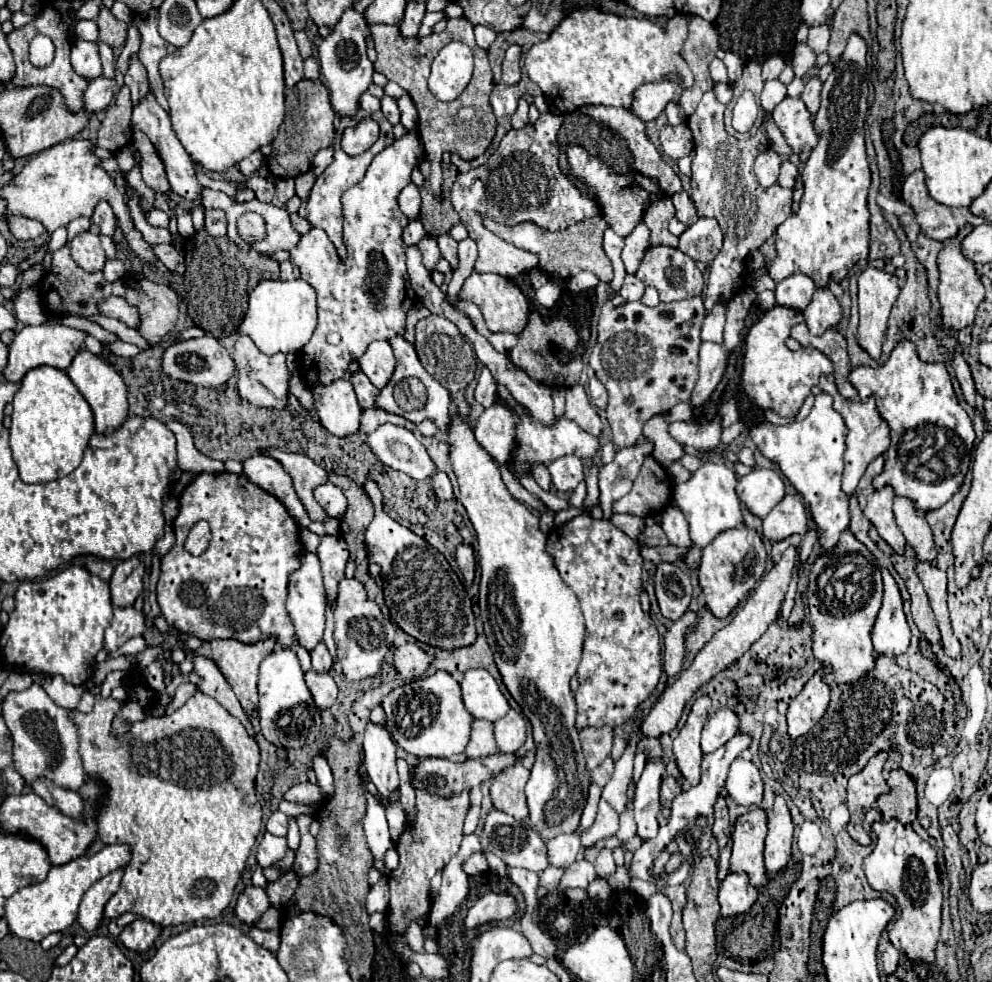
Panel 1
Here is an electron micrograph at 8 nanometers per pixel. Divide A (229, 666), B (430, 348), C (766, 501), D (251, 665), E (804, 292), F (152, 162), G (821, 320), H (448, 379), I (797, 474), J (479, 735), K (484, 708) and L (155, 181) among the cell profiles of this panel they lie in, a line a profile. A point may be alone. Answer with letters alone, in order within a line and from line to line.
A D
B H
C
E
F L
G
I
J
K

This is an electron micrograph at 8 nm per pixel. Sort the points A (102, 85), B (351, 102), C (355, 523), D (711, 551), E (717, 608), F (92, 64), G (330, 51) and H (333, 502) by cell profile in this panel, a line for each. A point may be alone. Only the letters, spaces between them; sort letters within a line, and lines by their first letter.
A
B G
C
D E
F
H

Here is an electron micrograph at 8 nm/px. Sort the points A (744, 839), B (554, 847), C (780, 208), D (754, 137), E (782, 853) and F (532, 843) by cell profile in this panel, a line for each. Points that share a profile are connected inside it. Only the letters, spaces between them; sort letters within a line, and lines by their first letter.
A
B
C D
E
F

